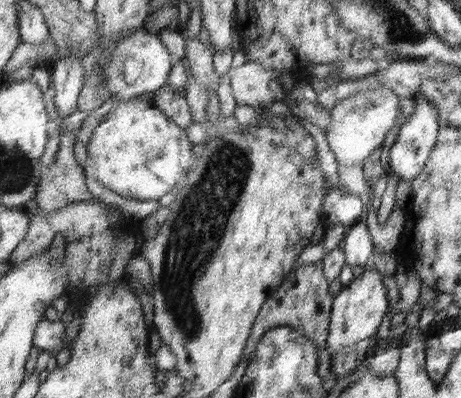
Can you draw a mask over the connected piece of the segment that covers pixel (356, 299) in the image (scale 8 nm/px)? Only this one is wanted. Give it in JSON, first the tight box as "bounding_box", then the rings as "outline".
{"bounding_box":[326,262,389,355],"outline":[[[369,262],[364,274],[359,279],[353,279],[348,286],[334,298],[332,307],[330,338],[326,352],[329,355],[337,354],[347,346],[356,345],[357,342],[373,339],[379,332],[379,326],[383,324],[389,310],[389,298],[387,298],[387,286],[383,280],[383,274],[372,267]]]}

